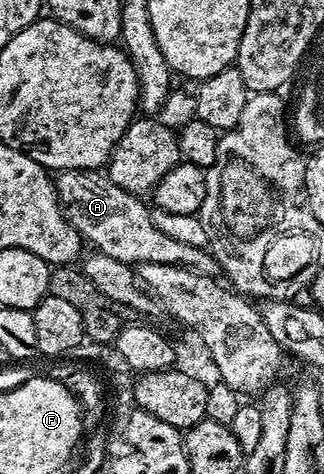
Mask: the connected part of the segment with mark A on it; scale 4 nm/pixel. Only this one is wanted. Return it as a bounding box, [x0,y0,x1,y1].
[55,169,218,275]

